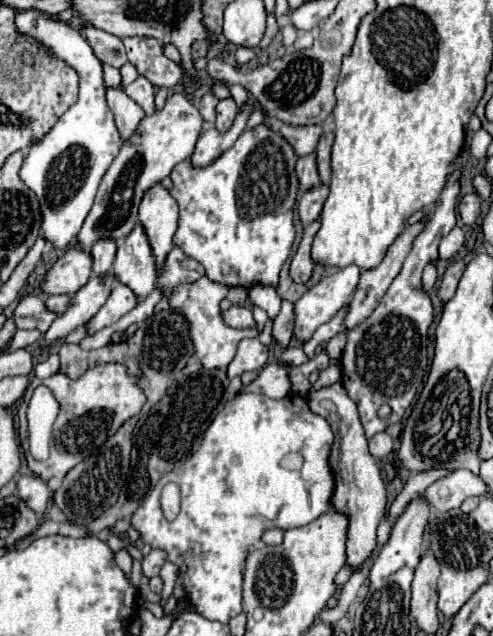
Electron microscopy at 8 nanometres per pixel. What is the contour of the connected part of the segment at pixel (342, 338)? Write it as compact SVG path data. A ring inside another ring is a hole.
M344 333L333 337L327 344L326 351L333 359L340 359L346 345L346 336Z

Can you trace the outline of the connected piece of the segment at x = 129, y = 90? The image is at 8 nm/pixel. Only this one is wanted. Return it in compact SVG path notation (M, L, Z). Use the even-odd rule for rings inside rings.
M138 77L124 91L128 97L132 97L146 111L146 115L152 115L152 111L156 111L156 107L154 107L154 85L148 83L148 79Z

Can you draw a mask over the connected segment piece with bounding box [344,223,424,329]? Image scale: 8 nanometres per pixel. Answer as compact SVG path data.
M422 223L406 227L404 233L400 235L400 239L396 239L396 243L388 249L388 255L382 259L382 263L378 267L374 267L372 271L364 271L360 275L358 287L352 295L352 301L348 303L348 311L344 317L346 329L358 327L364 319L370 317L370 313L376 309L376 305L380 303L380 299L388 291L390 283L400 273L402 263L404 263L408 251L412 249L412 239L422 229L424 229Z

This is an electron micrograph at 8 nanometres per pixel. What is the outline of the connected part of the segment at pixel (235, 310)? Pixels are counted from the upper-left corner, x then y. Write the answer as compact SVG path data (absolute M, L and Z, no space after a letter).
M230 307L228 311L222 311L222 319L228 327L234 329L248 329L248 327L256 327L256 321L252 317L252 311L248 307Z

